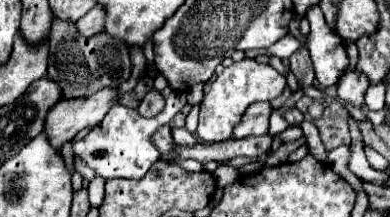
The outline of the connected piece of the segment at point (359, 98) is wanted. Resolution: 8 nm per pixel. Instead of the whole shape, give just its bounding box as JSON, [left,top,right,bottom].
[338,70,370,108]

